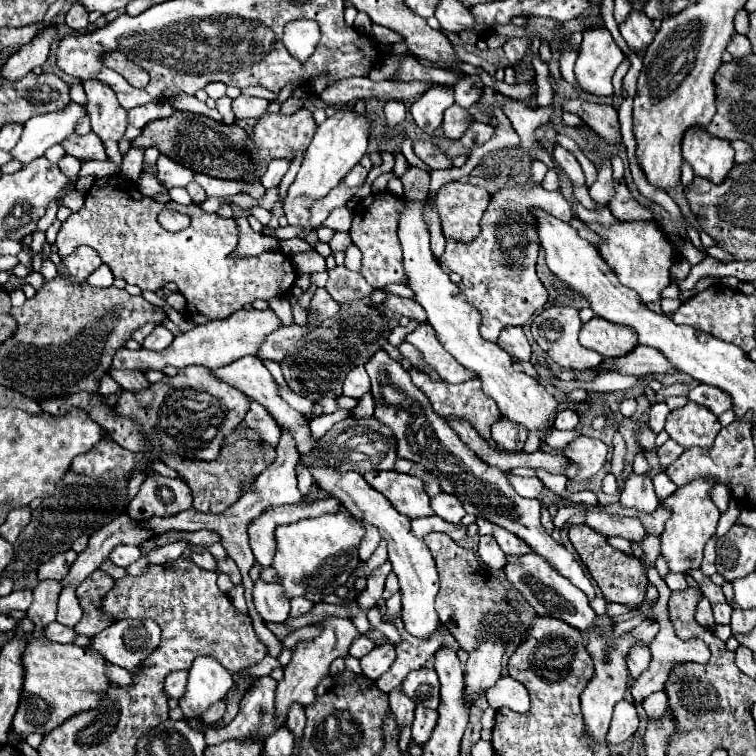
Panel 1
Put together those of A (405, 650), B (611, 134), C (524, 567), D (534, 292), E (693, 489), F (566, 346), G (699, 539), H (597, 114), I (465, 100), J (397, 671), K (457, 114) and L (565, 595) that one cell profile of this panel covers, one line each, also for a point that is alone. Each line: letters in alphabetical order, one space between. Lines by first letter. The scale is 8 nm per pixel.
A J
B H
C L
D
E G
F
I
K

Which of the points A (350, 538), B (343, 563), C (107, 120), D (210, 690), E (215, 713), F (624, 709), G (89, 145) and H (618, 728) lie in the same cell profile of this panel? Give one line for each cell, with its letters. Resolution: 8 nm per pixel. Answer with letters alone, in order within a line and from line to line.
A B
C
D
E
F H
G

